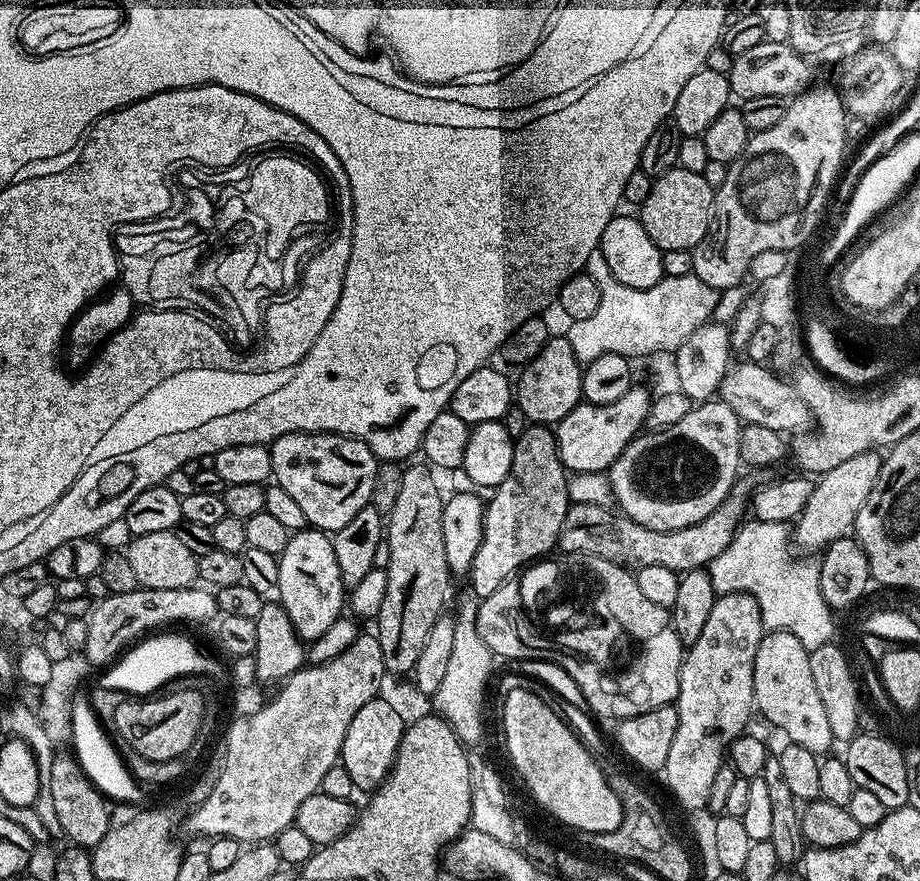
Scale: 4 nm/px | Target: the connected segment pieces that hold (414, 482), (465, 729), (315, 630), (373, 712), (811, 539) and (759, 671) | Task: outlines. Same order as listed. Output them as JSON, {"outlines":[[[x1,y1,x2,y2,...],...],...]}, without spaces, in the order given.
{"outlines":[[[411,464,404,468,402,490,398,490,394,510,386,513,386,539,390,546,386,598,382,598,380,612,374,617,374,634,382,646,385,673,396,676,415,669,430,630,441,619,440,611,448,600,448,583,454,579,446,562,446,542,442,542,445,497,440,496,431,467]],[[468,590,460,600,460,609,454,615,454,647,450,653,450,663,442,682,438,685,434,697,435,711,447,721,454,734,465,746,476,744,484,736,484,687,492,676,492,651,482,642,482,634,478,634,476,615,480,609,481,597]],[[311,526,293,531,278,559,278,603,286,610,301,640,311,642,322,638,346,608,346,589,342,574,338,574,331,535]],[[377,698,366,702,358,714,350,722,346,730,346,738,340,747,339,763,344,765,346,774,350,774,350,782,357,793,371,794,380,787,392,768,394,758,398,754,398,746,402,742,402,734,406,720,400,717,400,712,388,700]],[[873,450,854,454,854,458,846,458,834,470,823,473,813,483,810,502,806,502,802,514,794,521,795,543,797,540,802,547,819,553,838,538,849,535,855,529,858,510,862,510,870,490,874,490,874,482,878,482,881,463,881,453]],[[769,631,760,640,758,654,754,658,754,708,760,712,776,728,781,728,788,735,787,739,798,746,806,746,806,750,817,754,824,754,829,751,828,747,834,744,830,732,829,719,826,718,825,707,822,706,821,695,814,686,814,677,810,672,810,649,802,646,798,638,789,632]]]}

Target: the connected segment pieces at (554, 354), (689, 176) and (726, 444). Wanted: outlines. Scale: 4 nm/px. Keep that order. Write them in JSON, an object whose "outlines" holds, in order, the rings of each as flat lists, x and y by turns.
{"outlines":[[[552,334,543,346,538,356,530,363,519,369,520,377,514,380,514,404,522,415,528,419,527,423,532,426,555,426,559,424,574,406,582,402,582,378,584,377,582,365,575,357,574,349,564,334]],[[675,167,655,177,650,194,639,205,638,217,652,242,662,253,670,250,691,251,700,244,711,227,714,191,700,173]],[[700,402,674,426,633,436,607,471,615,507,650,530,682,530,702,522,738,483,741,427,730,406]]]}

